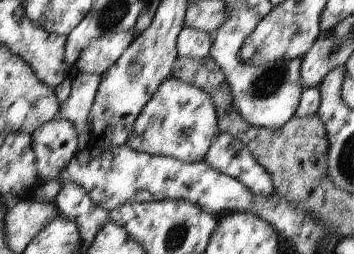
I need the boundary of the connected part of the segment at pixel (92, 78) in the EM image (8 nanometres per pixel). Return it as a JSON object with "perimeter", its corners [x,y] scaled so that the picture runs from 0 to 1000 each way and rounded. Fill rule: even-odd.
{"perimeter":[[[218,287],[203,307],[201,362],[195,386],[169,409],[169,449],[161,465],[181,461],[184,472],[201,472],[226,520],[226,575],[218,598],[249,575],[254,433],[285,323],[282,295],[257,287]]]}

